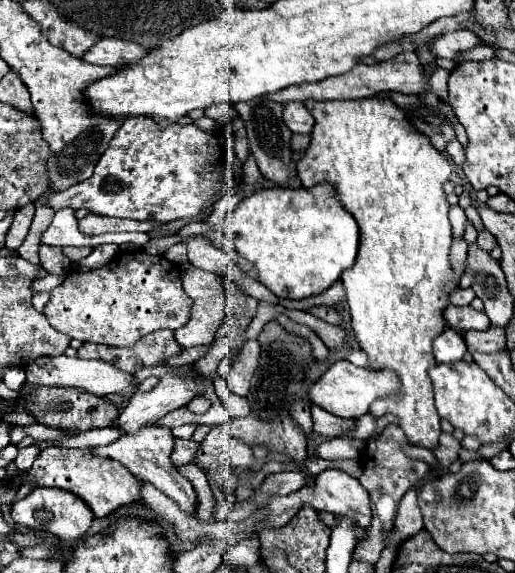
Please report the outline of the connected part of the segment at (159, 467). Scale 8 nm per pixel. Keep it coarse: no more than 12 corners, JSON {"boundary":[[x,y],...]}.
{"boundary":[[166,427],[122,435],[90,453],[136,477],[194,513],[194,487],[170,461]]}

